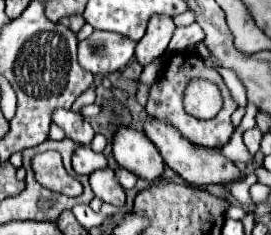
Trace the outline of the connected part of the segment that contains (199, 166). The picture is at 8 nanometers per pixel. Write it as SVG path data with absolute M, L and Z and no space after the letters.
M149 119L145 121L145 135L155 143L155 147L159 149L165 165L169 165L175 173L179 173L187 185L191 187L205 187L205 185L229 185L237 179L241 179L241 171L229 161L225 159L219 151L215 149L197 149L195 145L187 143L185 139L181 139L181 135L177 135L177 131L173 131L173 127L169 127L169 123L161 123L159 119Z

